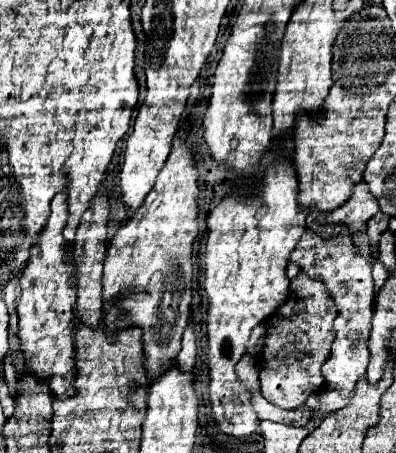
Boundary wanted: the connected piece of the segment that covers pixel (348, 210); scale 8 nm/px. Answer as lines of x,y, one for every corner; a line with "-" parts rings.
364,181
354,183
352,187
352,197
340,207
334,209
332,213
320,213
324,223
344,223
350,227
350,231
364,231
366,221
378,213
378,205
376,205
376,197
372,197
372,193
368,193
368,185
364,185

